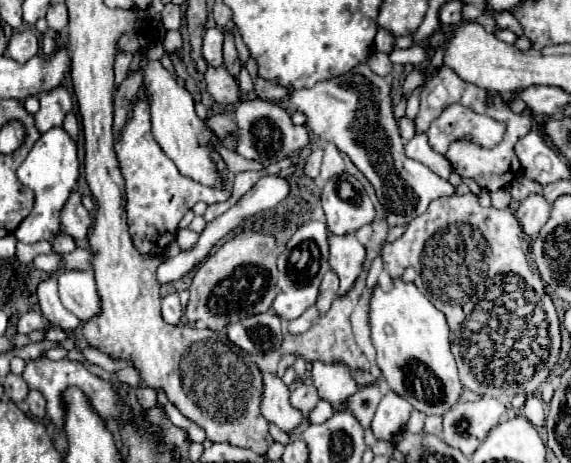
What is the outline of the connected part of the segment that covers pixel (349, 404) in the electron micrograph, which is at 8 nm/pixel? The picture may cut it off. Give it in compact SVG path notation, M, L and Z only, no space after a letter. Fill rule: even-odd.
M369 385L369 387L361 387L355 395L351 395L345 403L343 409L349 411L363 427L371 425L371 419L375 415L375 409L381 401L381 391L377 385Z

